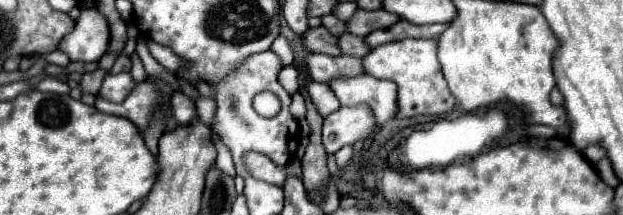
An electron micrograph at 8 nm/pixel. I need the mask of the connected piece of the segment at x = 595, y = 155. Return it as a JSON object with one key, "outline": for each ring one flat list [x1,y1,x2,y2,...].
{"outline":[[589,144,589,146,583,150,583,154,587,156,587,160,589,160,589,162,593,162,593,164,595,164,595,162,599,162,601,158,605,158,605,154,607,154,607,152,605,152,605,148,603,148,603,146,599,146,599,144]]}

